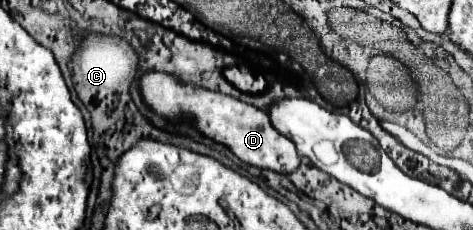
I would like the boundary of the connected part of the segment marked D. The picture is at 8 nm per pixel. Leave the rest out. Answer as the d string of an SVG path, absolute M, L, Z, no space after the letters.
M148 73L142 75L140 81L144 101L162 117L178 119L182 113L188 113L194 117L196 127L206 135L212 137L218 143L224 143L232 149L232 153L242 159L248 165L270 169L282 175L290 175L300 167L300 153L296 151L296 145L292 139L284 137L270 121L270 115L254 105L248 105L244 101L238 101L234 97L208 91L202 87L182 85L174 77L166 73Z

